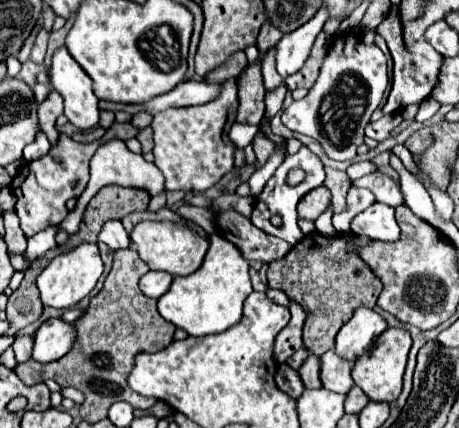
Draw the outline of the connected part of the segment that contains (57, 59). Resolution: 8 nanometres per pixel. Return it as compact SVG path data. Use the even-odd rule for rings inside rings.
M65 47L55 49L51 57L49 77L53 89L65 101L65 117L83 131L97 127L99 99L93 93L91 79L87 77L87 73L83 73L81 65L75 65L75 61L71 61L71 55Z

